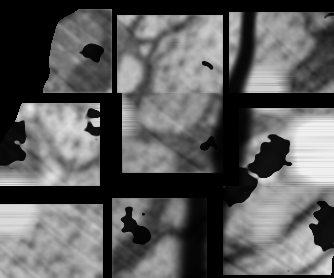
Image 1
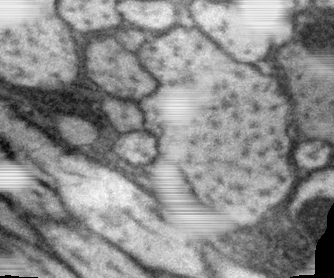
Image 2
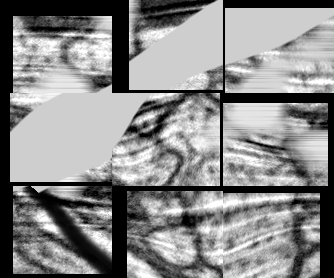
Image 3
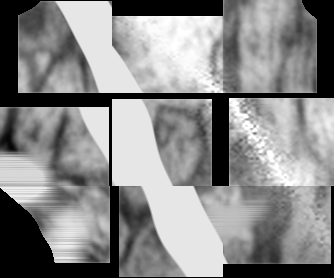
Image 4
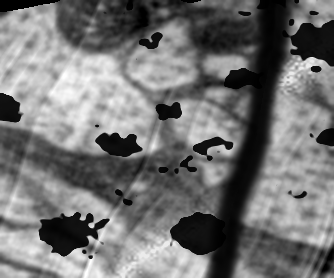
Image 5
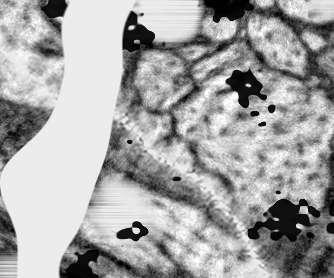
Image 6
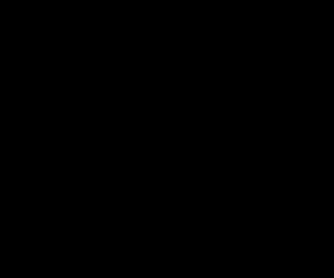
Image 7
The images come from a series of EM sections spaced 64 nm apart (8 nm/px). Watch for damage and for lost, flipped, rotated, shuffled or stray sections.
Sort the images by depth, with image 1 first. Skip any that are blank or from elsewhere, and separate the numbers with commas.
1, 2, 3, 6, 4, 5

